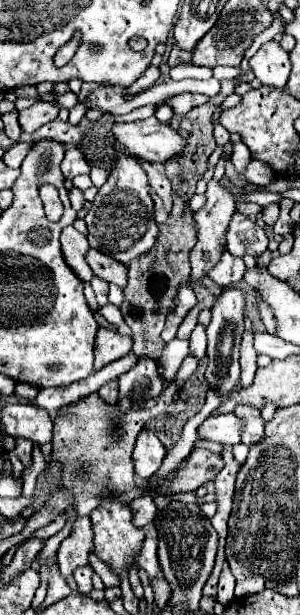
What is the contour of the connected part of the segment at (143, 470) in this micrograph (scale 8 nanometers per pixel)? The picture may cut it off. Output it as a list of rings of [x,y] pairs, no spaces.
[[[143,428],[137,436],[135,448],[133,448],[133,464],[135,464],[135,474],[141,480],[149,480],[161,466],[165,458],[165,446],[161,440],[147,428]]]

